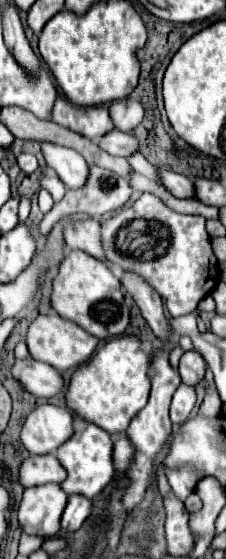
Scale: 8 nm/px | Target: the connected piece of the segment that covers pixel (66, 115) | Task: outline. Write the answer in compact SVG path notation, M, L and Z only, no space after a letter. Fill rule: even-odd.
M58 95L54 101L52 121L88 139L102 137L104 133L114 129L106 107L78 107L72 105L64 95Z

